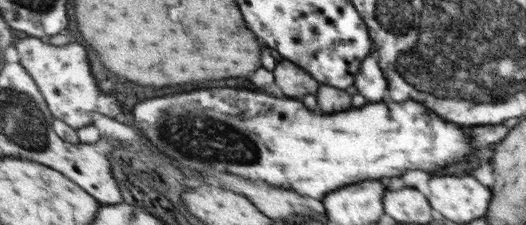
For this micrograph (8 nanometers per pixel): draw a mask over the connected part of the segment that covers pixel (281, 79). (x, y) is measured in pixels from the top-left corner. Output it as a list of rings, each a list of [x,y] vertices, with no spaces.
[[[288,60],[276,62],[272,74],[274,74],[274,84],[288,98],[300,96],[300,94],[314,94],[318,88],[319,82],[316,82],[309,73],[304,72],[298,65],[290,64]]]

